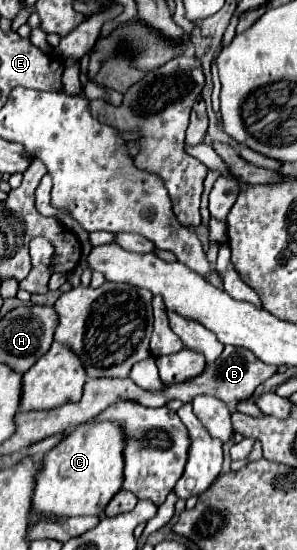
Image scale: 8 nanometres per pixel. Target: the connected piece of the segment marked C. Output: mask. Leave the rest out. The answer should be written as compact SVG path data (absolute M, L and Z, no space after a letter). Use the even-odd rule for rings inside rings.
M90 421L64 433L62 441L44 453L36 475L32 509L46 517L100 515L122 487L124 431L114 421Z

